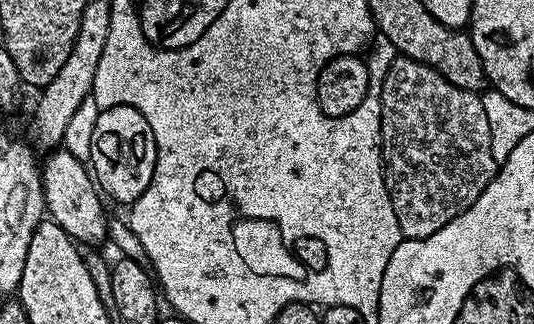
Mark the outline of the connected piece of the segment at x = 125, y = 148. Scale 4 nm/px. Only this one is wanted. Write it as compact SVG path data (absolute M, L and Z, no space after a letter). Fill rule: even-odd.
M126 105L103 108L98 121L94 121L94 137L90 137L90 157L87 162L99 190L107 198L109 195L114 202L125 205L135 203L142 193L146 193L154 177L156 142L150 121L146 121L138 109Z

